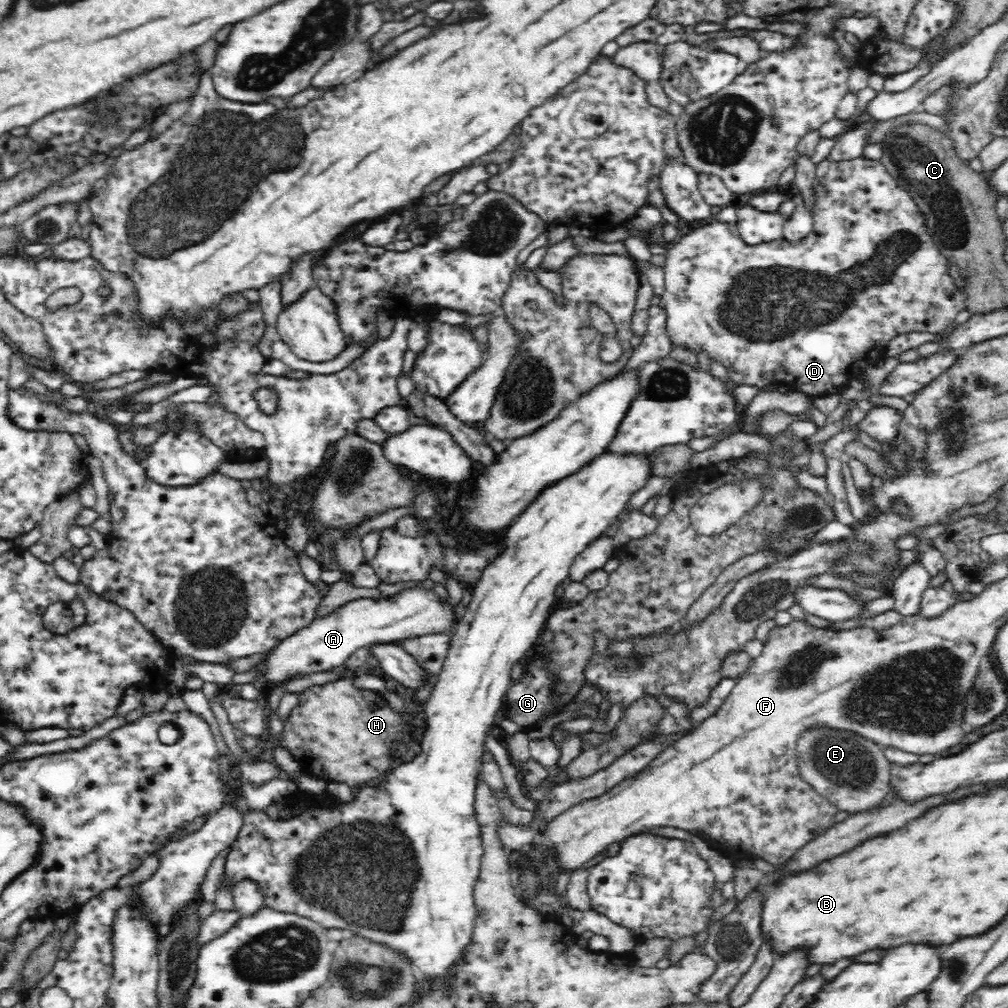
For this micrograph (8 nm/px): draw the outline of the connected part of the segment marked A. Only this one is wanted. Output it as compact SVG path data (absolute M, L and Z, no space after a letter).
M428 587L406 588L384 598L357 598L334 609L328 616L314 618L310 625L297 630L292 636L281 640L270 656L259 666L262 682L284 682L292 678L332 670L342 666L355 650L374 643L416 639L428 634L450 633L462 615L462 604L452 606Z

